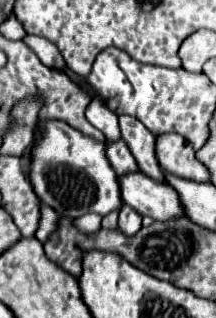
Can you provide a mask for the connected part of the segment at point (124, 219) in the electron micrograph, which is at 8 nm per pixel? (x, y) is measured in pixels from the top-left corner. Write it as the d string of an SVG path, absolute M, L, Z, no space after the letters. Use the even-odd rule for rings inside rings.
M123 206L119 212L119 230L125 236L135 236L141 230L141 216L133 208Z

